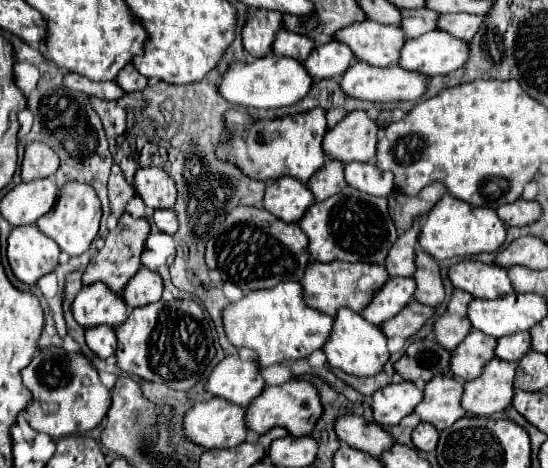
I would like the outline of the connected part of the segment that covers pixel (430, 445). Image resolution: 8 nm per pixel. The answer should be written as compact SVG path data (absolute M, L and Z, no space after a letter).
M421 422L421 424L413 430L413 444L415 444L417 450L431 452L431 450L435 450L437 440L439 440L439 432L435 430L435 426L431 426L431 424L427 424L427 422Z

